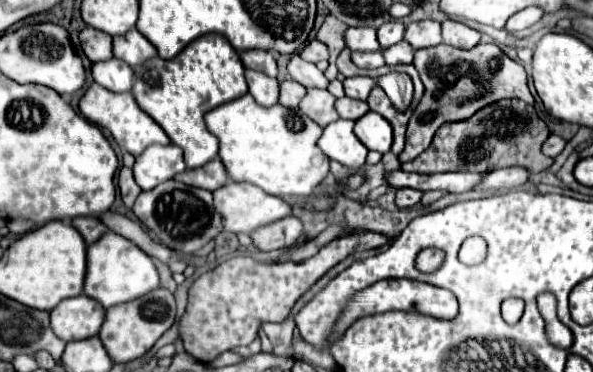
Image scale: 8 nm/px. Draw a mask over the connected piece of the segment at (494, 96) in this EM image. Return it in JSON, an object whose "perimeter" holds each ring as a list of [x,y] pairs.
{"perimeter":[[[441,42],[433,48],[415,50],[413,66],[423,80],[425,92],[419,106],[411,114],[407,126],[407,142],[403,152],[399,154],[401,162],[409,162],[417,158],[425,148],[429,148],[433,134],[445,122],[459,122],[471,118],[477,110],[501,98],[519,98],[527,104],[533,104],[533,96],[527,88],[525,68],[505,56],[497,44],[477,44],[469,50],[461,50]]]}

